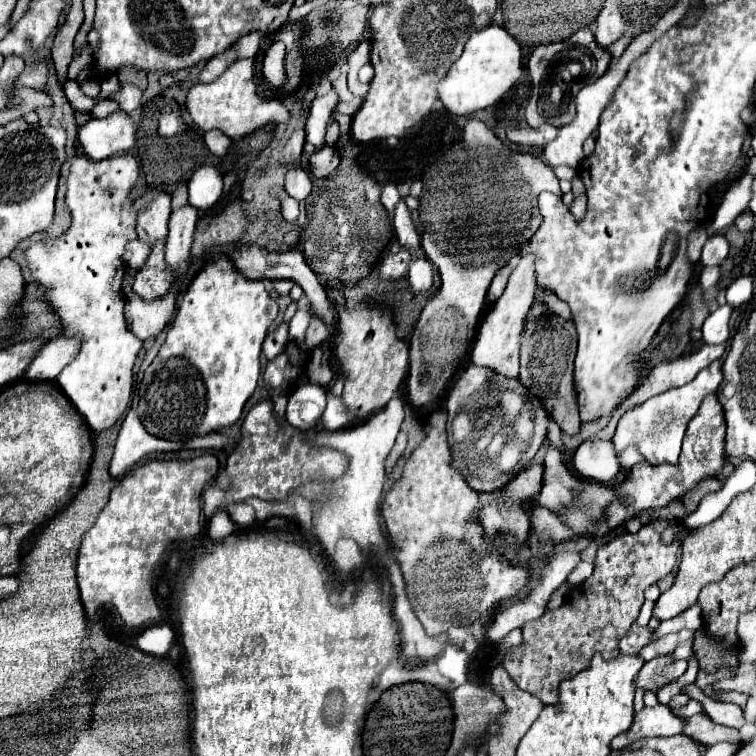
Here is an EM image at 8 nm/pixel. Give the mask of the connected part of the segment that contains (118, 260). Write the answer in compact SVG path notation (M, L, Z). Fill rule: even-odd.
M75 147L65 193L71 225L63 235L31 243L23 251L35 285L45 289L41 299L59 317L63 335L81 337L81 351L59 373L57 385L93 431L113 427L127 409L133 387L131 369L143 345L125 325L125 297L121 291L125 273L123 253L127 243L137 237L135 221L139 207L151 199L147 192L135 203L129 199L137 175L139 165L131 155L93 161Z

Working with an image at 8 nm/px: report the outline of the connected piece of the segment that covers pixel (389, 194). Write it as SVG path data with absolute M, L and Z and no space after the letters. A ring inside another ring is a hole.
M393 183L383 185L383 191L381 191L381 203L383 203L383 207L385 207L387 211L391 211L391 209L397 205L399 199L401 199L401 197L399 197L397 187L395 187Z

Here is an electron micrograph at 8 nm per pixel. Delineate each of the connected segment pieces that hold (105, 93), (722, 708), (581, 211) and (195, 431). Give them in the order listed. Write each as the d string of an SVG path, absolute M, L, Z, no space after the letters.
M115 75L105 77L105 79L101 81L101 95L99 95L99 99L107 99L113 91L117 91L117 87L119 87L119 81L117 81Z
M695 683L683 685L683 687L681 687L681 693L687 693L689 697L699 699L699 701L703 703L705 713L709 715L709 719L711 719L713 723L719 723L719 725L725 725L725 727L735 727L735 729L741 729L741 727L745 725L743 711L741 711L739 705L709 699L709 697L707 697L707 695L705 695Z
M586 194L574 198L573 205L571 205L571 213L577 220L581 220L587 209L587 196Z
M213 253L211 257L215 257L215 261L203 265L185 289L167 339L139 385L137 415L151 435L167 441L185 443L193 437L205 437L223 427L231 427L241 417L245 401L259 381L261 343L277 317L277 303L261 281L243 279L241 273L235 273L235 267L223 253Z

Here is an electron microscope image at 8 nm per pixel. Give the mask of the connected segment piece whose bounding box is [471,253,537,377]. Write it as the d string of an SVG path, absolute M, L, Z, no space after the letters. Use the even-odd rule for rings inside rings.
M533 253L521 257L521 263L515 267L515 271L509 277L505 293L495 301L491 311L487 313L485 321L479 327L479 335L473 347L473 363L489 367L505 377L517 377L519 375L519 347L521 347L521 331L525 323L525 313L529 311L533 299L535 299L535 261L537 257Z

